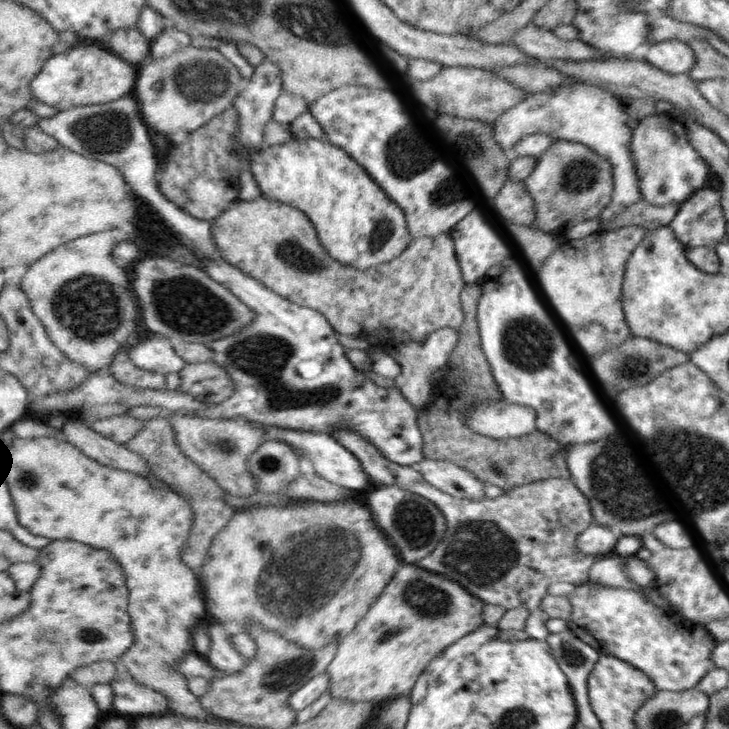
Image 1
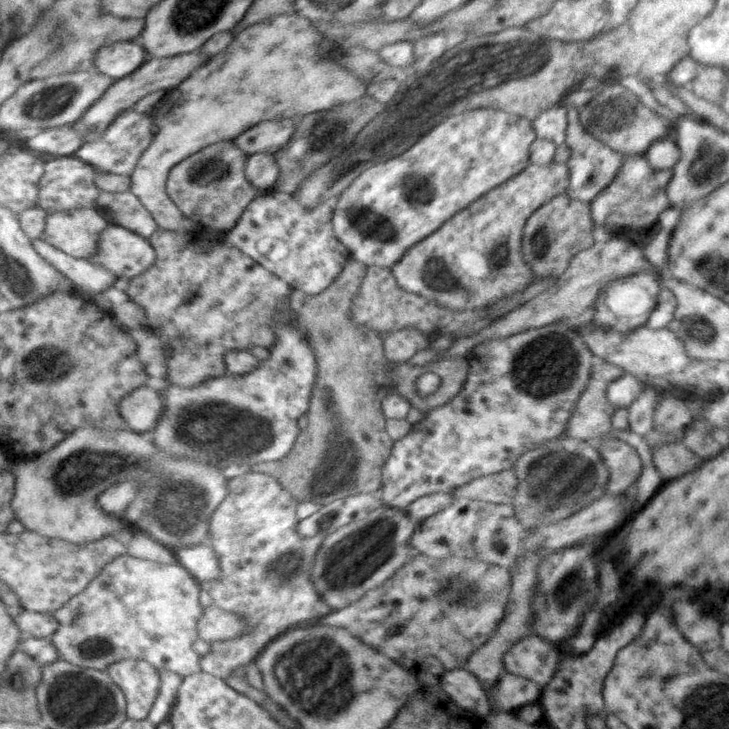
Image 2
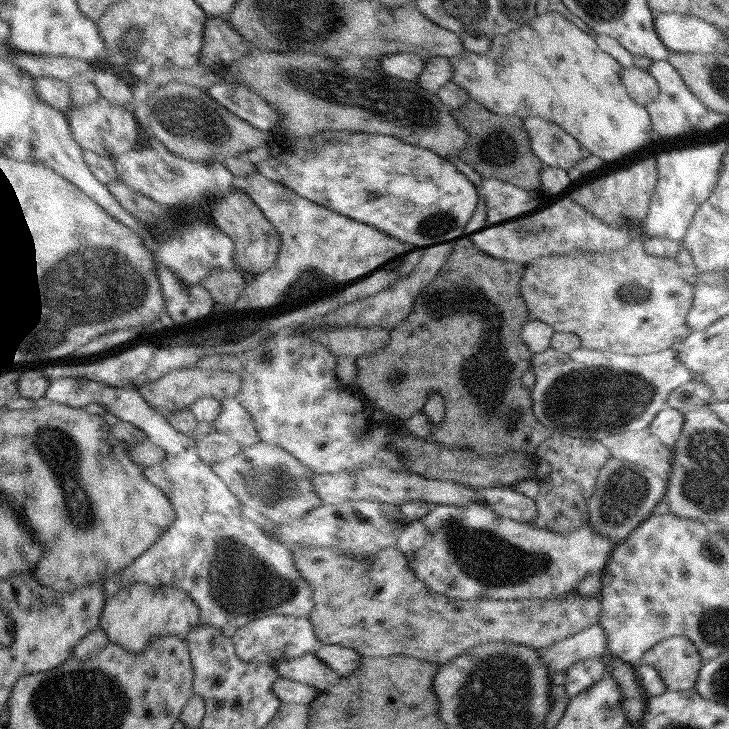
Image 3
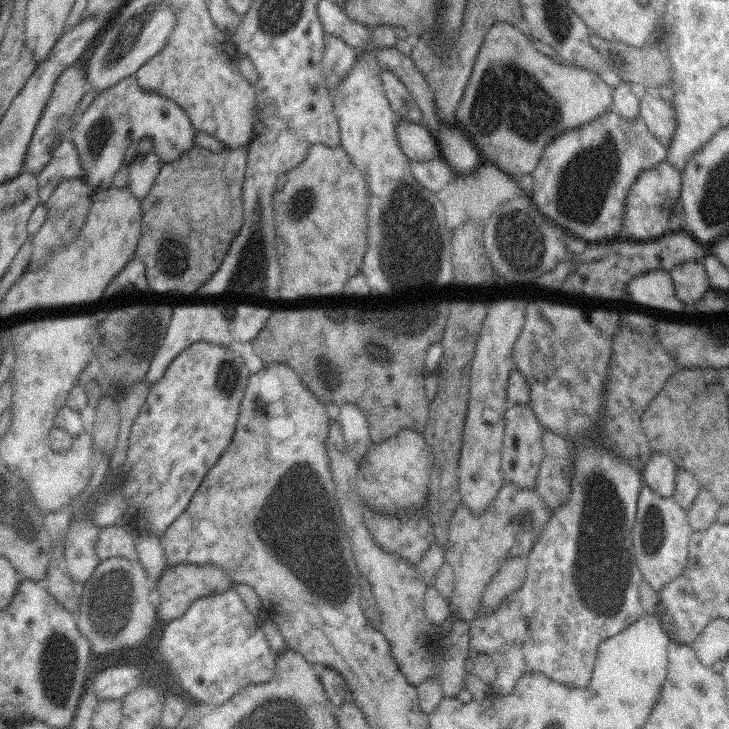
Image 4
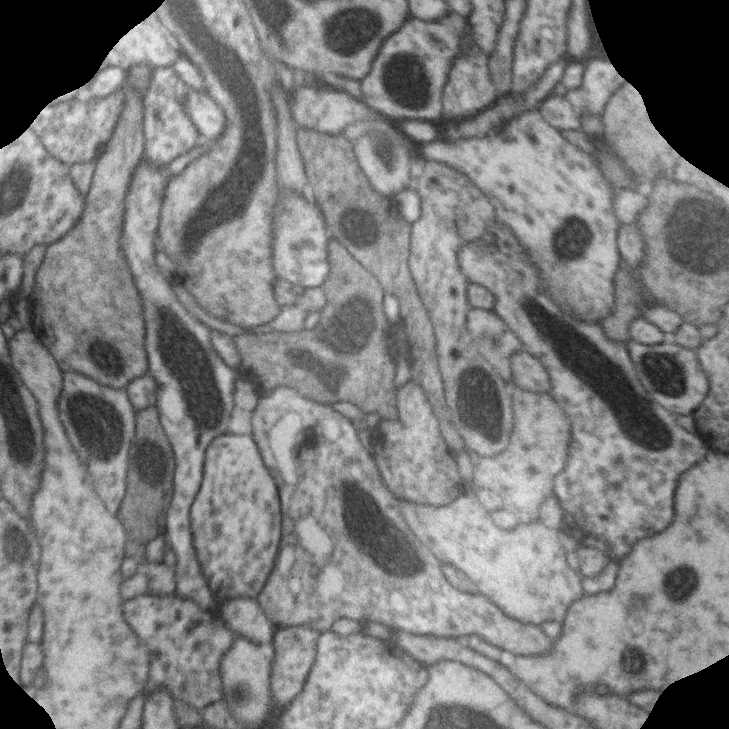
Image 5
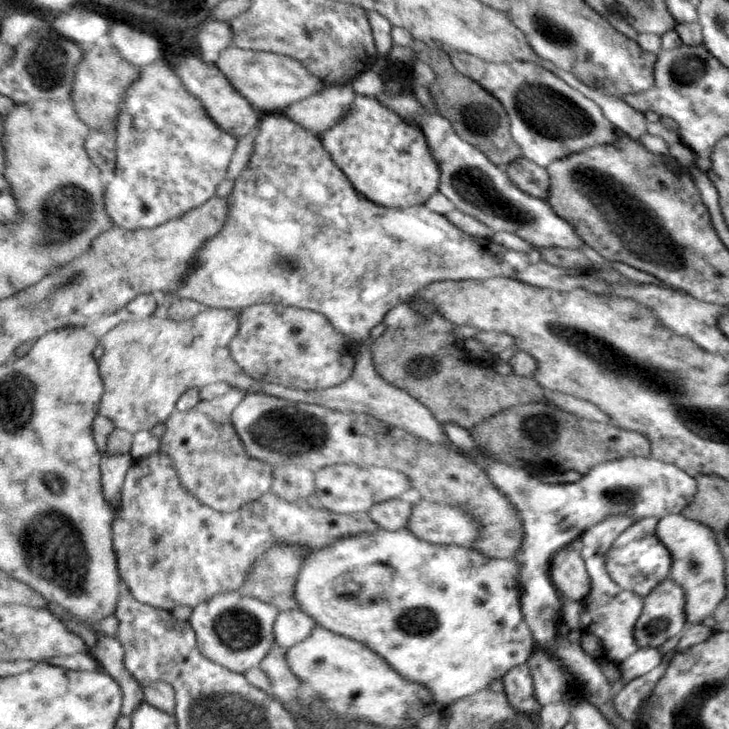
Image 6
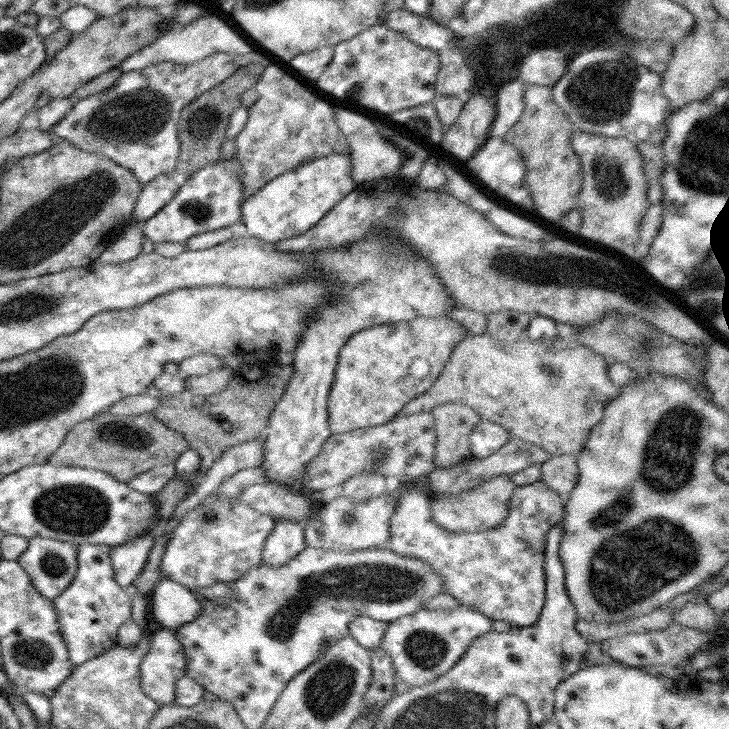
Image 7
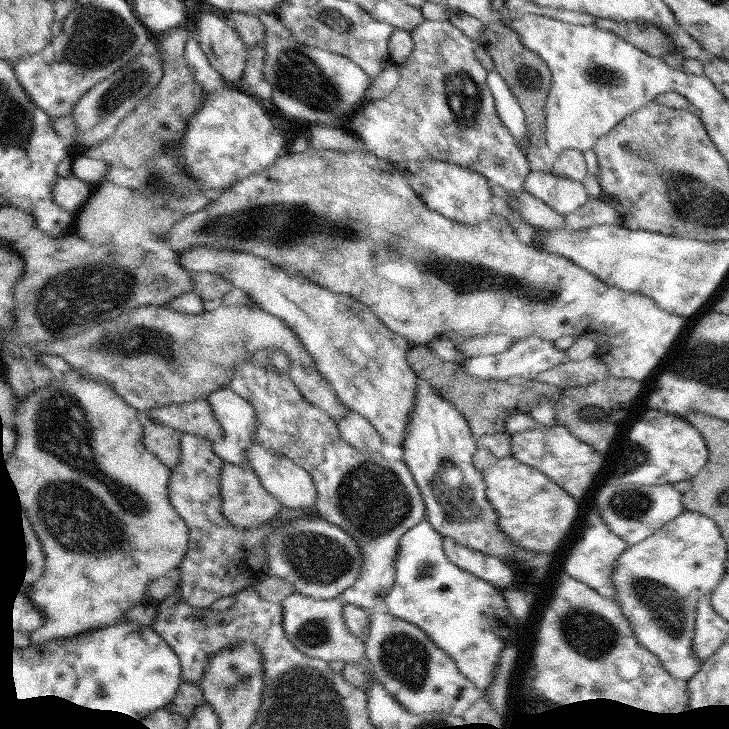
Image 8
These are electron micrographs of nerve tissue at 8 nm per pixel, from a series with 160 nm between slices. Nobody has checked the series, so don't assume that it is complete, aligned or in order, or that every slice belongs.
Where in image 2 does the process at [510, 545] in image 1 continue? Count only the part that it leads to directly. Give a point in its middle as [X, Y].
[266, 571]

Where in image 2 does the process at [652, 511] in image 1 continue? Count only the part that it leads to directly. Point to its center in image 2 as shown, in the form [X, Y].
[55, 495]

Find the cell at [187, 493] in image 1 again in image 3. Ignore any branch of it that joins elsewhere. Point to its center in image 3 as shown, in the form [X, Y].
[214, 448]

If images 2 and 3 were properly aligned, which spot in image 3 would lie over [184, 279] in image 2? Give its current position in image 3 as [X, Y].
[632, 274]

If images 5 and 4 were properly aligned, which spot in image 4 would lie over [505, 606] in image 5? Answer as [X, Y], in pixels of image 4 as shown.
[392, 657]

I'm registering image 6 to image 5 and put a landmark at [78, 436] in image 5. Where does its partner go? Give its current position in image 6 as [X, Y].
[541, 83]

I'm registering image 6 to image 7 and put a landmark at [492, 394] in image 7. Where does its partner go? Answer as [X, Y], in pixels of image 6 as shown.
[188, 372]

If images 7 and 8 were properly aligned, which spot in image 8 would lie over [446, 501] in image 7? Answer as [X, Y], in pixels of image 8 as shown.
[282, 474]

